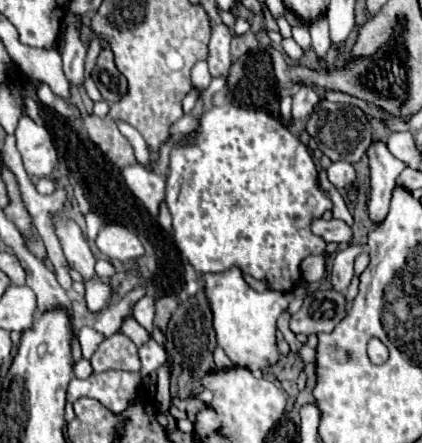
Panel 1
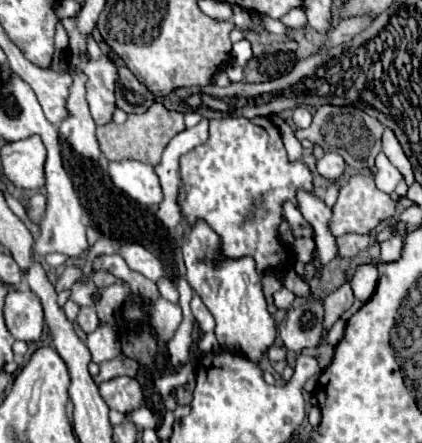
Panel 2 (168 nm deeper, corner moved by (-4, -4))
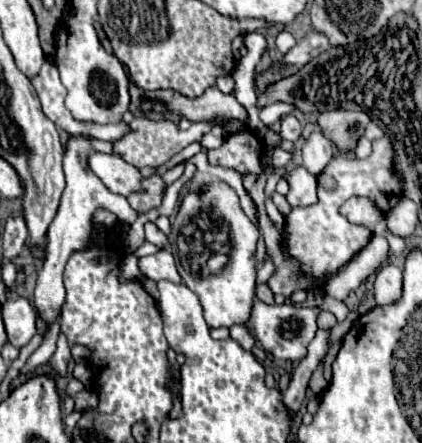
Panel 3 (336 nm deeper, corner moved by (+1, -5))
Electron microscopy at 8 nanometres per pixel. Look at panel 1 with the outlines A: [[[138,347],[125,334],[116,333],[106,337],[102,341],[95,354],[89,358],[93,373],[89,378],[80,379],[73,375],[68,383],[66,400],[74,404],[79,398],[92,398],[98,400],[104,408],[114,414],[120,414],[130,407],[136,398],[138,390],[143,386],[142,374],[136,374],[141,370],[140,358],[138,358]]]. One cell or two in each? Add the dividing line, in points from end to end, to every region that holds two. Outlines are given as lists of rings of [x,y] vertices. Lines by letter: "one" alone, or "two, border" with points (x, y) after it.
A: two, border (136, 372), (126, 369), (108, 369), (93, 373)

